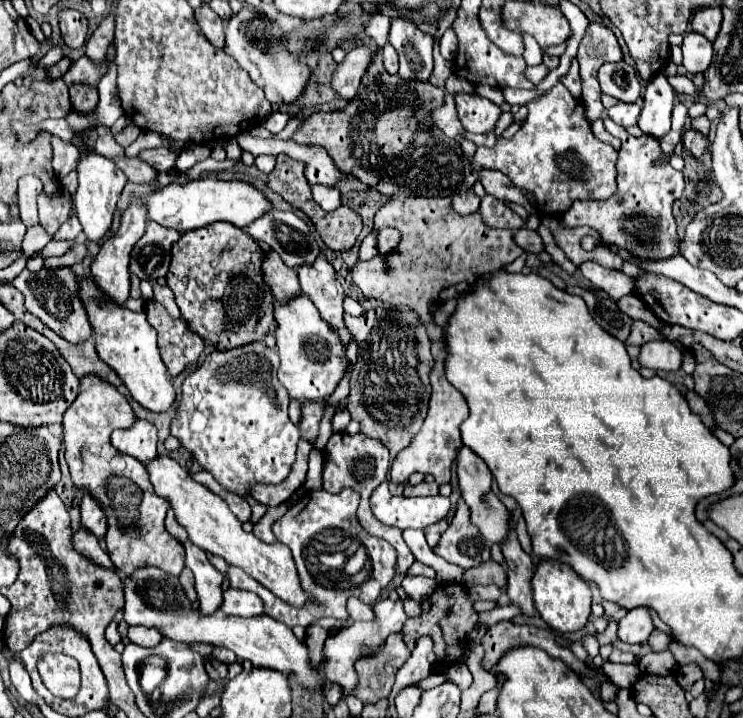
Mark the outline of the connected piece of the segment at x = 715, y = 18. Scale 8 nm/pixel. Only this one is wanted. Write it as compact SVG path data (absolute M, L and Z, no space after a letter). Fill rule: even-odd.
M707 7L707 9L701 9L693 15L691 29L695 33L705 35L709 41L715 41L717 33L721 31L721 21L723 21L721 9L719 7Z

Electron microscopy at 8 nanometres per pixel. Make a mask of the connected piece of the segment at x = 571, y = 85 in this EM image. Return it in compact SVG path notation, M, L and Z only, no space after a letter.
M577 57L571 59L571 69L561 79L561 83L573 93L573 97L579 97L581 95L581 81L579 81L579 63L577 63Z

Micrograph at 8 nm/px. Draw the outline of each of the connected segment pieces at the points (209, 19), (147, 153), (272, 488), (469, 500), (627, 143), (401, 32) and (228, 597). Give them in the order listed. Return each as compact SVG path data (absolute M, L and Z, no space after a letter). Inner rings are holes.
M203 3L201 7L195 9L195 21L201 27L203 35L211 41L211 45L221 49L221 45L225 41L223 39L223 19L207 3Z
M157 147L157 149L143 149L139 155L137 155L141 161L149 163L151 167L155 167L157 171L171 171L173 169L173 163L177 159L177 155L167 149L167 147Z
M301 438L297 445L293 473L289 473L289 477L281 485L259 485L251 495L267 507L275 507L275 505L285 503L297 489L303 486L308 471L309 454L312 449L313 445Z
M461 447L459 455L457 455L457 475L459 475L461 495L463 495L465 503L469 505L469 509L471 509L471 523L479 529L479 533L485 537L485 541L489 545L493 545L493 543L501 545L507 539L507 533L509 533L511 513L497 499L497 495L491 491L491 479L493 479L493 475L491 475L489 467L469 447Z
M605 115L605 129L619 137L623 141L621 149L619 149L619 161L617 161L617 193L613 193L613 197L605 199L605 201L581 201L577 205L573 205L559 221L561 227L581 227L587 225L591 229L595 229L605 241L609 241L611 245L617 245L619 249L629 251L631 257L641 259L641 261L653 261L653 259L669 259L679 255L679 237L675 231L675 221L671 215L671 207L675 203L675 199L681 197L685 181L683 181L683 173L675 171L667 161L665 155L661 151L661 145L657 139L649 139L647 135L641 137L631 137L621 125L613 123L607 115Z
M403 19L391 21L389 43L399 55L399 77L405 81L427 83L433 73L433 37L421 33L413 23Z
M227 589L225 591L225 605L223 609L227 615L239 615L239 617L257 617L263 615L263 601L251 591L241 589Z

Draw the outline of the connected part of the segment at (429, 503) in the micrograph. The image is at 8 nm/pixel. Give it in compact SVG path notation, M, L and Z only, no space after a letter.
M381 483L371 495L371 511L385 525L399 529L425 529L447 517L449 497L393 497L387 483Z

